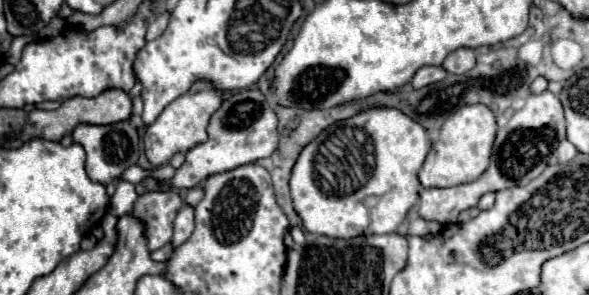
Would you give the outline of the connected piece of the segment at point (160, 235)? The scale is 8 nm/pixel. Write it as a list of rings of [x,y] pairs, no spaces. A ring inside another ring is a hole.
[[[148,192],[140,196],[136,204],[150,204],[144,212],[146,238],[150,252],[156,252],[172,238],[174,218],[180,212],[182,200],[176,192]]]

